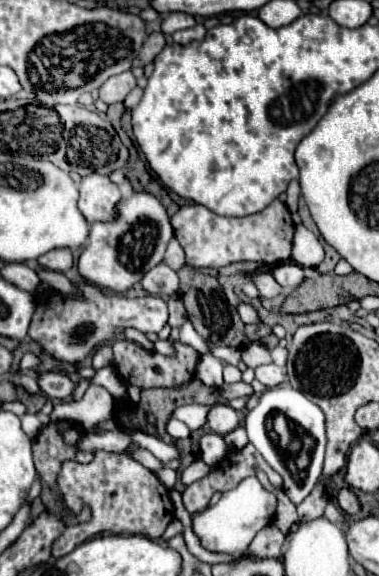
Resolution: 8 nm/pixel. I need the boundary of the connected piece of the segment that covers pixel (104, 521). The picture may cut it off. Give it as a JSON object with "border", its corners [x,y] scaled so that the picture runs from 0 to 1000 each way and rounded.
{"border":[[[251,785],[251,795],[235,806],[208,806],[182,799],[166,806],[166,816],[150,830],[150,844],[166,854],[172,875],[203,892],[219,878],[240,882],[240,903],[177,917],[140,944],[140,965],[161,969],[182,962],[198,948],[256,927],[377,927],[404,938],[420,938],[456,903],[462,882],[446,861],[446,851],[420,837],[420,830],[356,802],[340,788],[298,785]]]}

